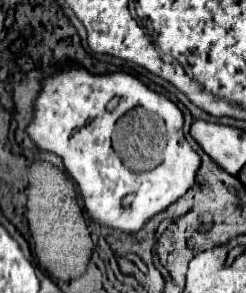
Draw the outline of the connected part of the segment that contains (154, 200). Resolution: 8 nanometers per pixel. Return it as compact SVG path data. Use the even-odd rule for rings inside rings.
M67 62L57 74L43 78L33 102L33 118L25 132L41 152L57 154L63 160L65 172L79 186L87 214L97 224L121 232L139 232L155 214L177 202L195 184L201 162L185 140L183 114L169 98L149 90L129 74L89 74L75 62ZM135 106L153 110L167 126L165 162L141 174L127 170L111 146L115 122Z

